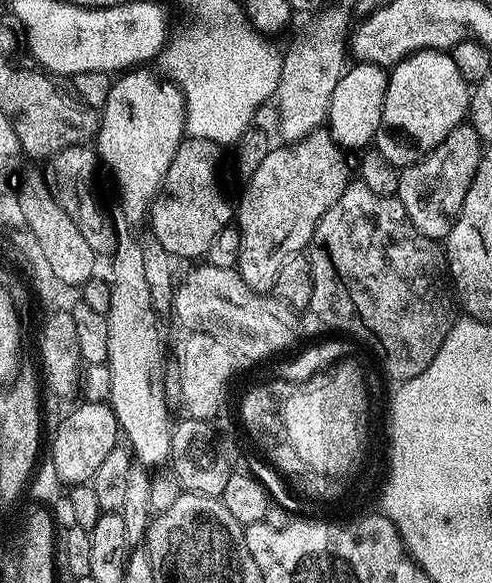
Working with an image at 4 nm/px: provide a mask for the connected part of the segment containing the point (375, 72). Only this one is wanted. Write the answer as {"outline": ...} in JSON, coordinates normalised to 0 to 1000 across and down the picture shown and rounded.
{"outline":[[[726,106],[703,115],[701,125],[689,134],[689,148],[681,148],[681,161],[673,161],[665,201],[665,225],[693,256],[742,257],[760,245],[774,220],[789,146],[791,123],[768,110]]]}

